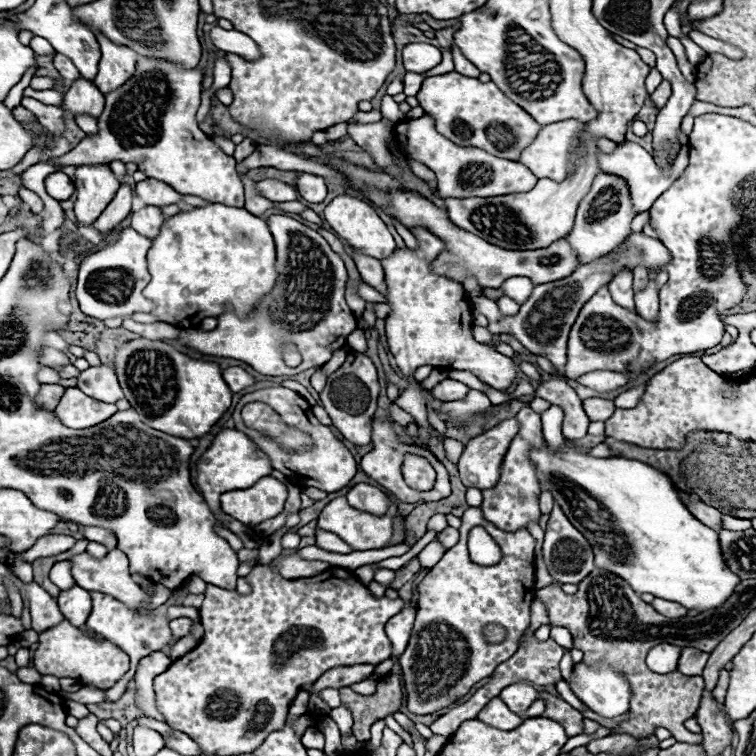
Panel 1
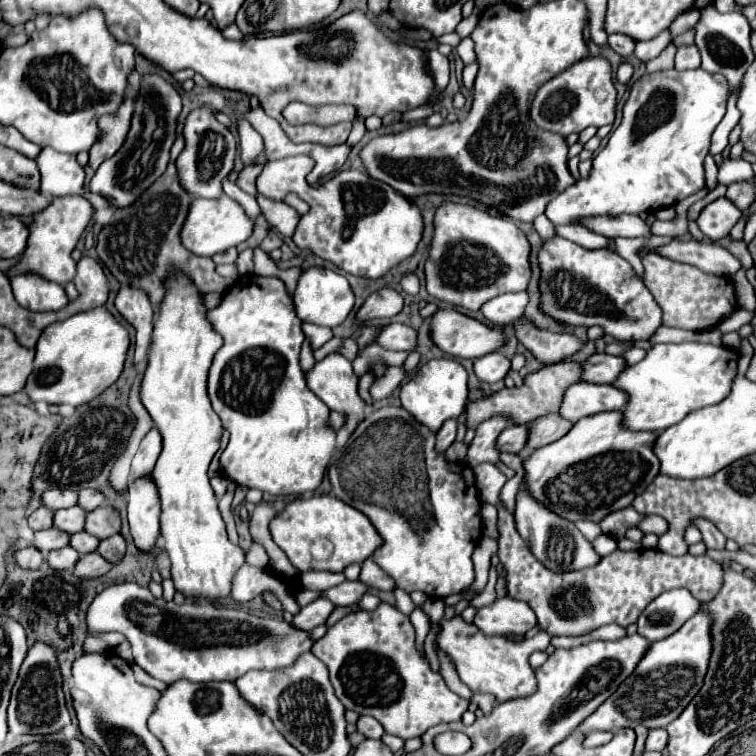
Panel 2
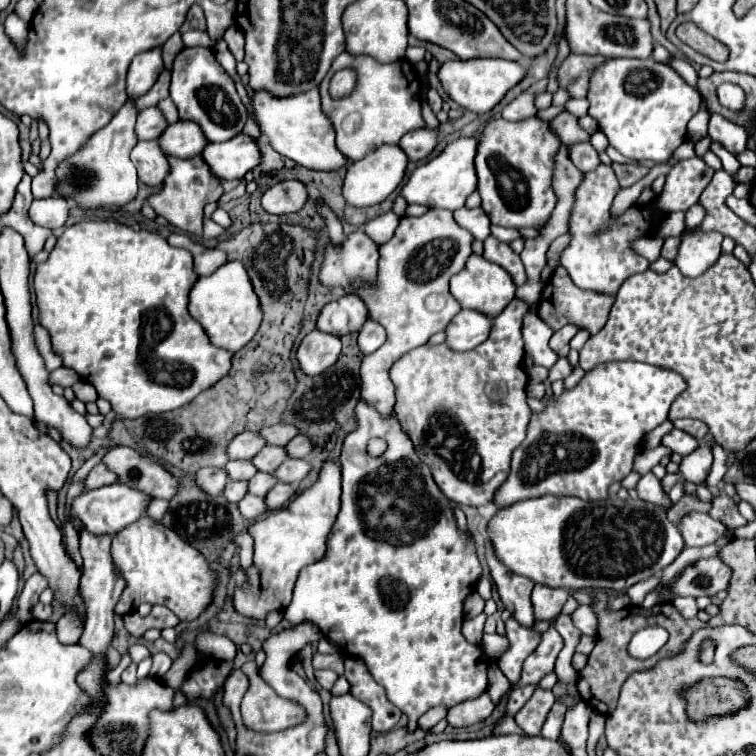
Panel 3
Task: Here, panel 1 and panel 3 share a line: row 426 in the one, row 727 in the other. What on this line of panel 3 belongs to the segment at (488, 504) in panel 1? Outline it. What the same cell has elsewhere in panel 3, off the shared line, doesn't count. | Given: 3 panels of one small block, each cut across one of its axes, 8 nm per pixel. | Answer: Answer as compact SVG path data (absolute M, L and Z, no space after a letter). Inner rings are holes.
M536 688L532 698L520 708L520 712L514 716L516 718L516 724L530 736L536 736L540 734L542 730L542 724L552 708L552 704L556 702L556 698L552 696L550 690L544 690L544 688Z

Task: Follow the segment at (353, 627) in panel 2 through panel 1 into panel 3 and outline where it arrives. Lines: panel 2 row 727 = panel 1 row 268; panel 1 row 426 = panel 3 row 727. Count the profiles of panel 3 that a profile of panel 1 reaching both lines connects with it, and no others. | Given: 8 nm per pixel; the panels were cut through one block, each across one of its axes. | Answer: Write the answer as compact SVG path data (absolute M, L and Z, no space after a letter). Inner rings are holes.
M442 706L432 708L432 710L428 710L428 712L418 720L418 726L424 728L424 730L428 730L428 728L436 726L442 718L446 718L446 714L448 714L448 708L442 708Z

